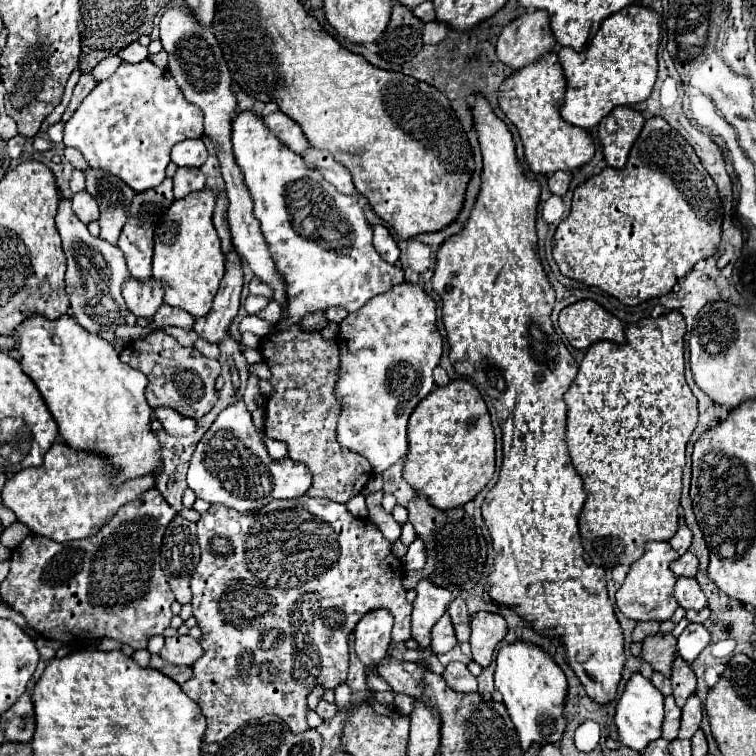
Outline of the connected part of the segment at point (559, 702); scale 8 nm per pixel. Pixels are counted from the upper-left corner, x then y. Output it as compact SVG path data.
M513 642L499 648L495 658L495 688L503 696L503 704L517 728L521 748L527 750L533 742L553 744L565 730L563 704L567 694L567 680L555 658L541 646L529 642Z

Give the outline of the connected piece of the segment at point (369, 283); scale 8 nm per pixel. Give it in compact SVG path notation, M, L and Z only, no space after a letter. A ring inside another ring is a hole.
M243 110L233 118L231 130L235 162L243 172L245 186L255 202L255 218L261 222L263 236L269 244L271 256L277 264L279 274L287 282L287 314L277 322L277 328L289 328L297 324L305 314L325 310L329 306L345 308L355 312L363 308L373 296L391 290L393 286L405 284L401 264L385 262L375 250L371 238L373 228L367 224L365 214L357 202L357 194L339 194L317 170L311 170L301 156L291 152L263 122L263 118L251 110Z

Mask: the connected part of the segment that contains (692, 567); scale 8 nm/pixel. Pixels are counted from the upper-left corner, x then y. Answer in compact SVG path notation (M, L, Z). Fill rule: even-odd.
M685 552L679 560L671 564L671 570L675 576L695 576L697 566L699 566L699 560L691 552Z

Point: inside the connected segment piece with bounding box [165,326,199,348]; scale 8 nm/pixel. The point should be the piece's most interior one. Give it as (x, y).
(183, 337)

